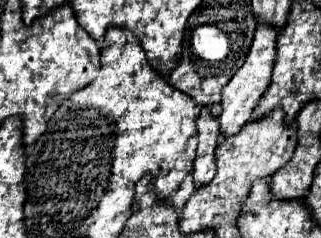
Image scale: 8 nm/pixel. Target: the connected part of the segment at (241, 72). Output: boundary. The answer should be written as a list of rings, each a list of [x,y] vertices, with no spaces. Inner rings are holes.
[[[258,24],[256,34],[254,34],[254,42],[252,42],[250,52],[246,56],[246,62],[238,68],[238,72],[232,76],[232,80],[222,88],[222,114],[218,118],[222,138],[234,136],[248,122],[254,106],[258,104],[258,98],[262,96],[262,92],[270,84],[274,56],[276,56],[276,32],[268,24]]]

